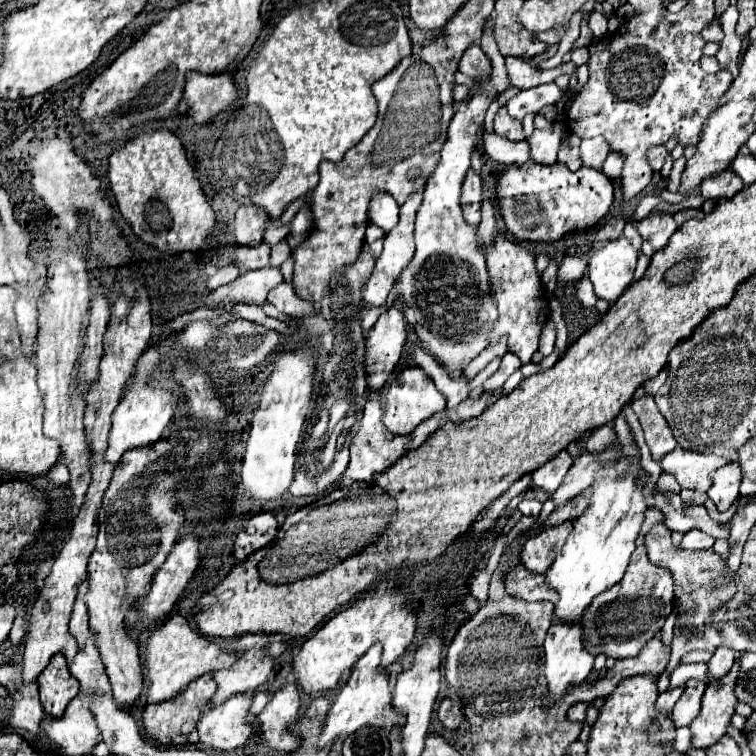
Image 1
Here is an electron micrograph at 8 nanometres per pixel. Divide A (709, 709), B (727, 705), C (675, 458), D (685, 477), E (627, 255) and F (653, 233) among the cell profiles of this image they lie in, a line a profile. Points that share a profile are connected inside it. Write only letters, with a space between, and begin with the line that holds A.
A B
C D
E
F

